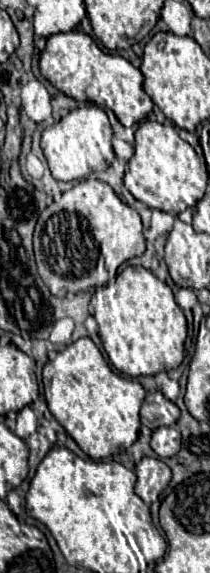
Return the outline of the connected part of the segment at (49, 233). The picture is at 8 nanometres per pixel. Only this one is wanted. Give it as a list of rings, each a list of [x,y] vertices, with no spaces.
[[[96,178],[82,180],[72,190],[64,192],[58,202],[50,204],[38,216],[38,224],[34,230],[34,254],[36,254],[40,278],[58,298],[66,296],[68,292],[90,290],[98,284],[108,282],[108,266],[104,252],[114,252],[114,262],[116,266],[120,266],[124,260],[140,256],[144,250],[146,250],[146,240],[142,236],[142,222],[138,212],[132,210],[128,204],[122,204],[122,200],[114,194],[110,186]]]

